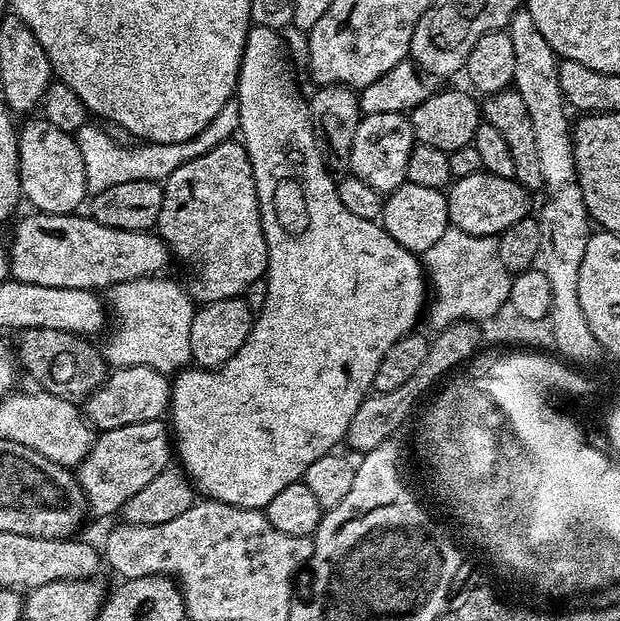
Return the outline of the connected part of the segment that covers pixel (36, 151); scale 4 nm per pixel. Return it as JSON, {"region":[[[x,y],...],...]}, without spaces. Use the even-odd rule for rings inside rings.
{"region":[[[41,116],[31,119],[18,131],[18,168],[19,187],[22,197],[32,205],[38,213],[51,215],[65,215],[76,213],[80,204],[86,201],[87,185],[85,184],[85,164],[82,163],[81,150],[76,144],[74,135],[65,133],[61,128],[54,127]]]}

